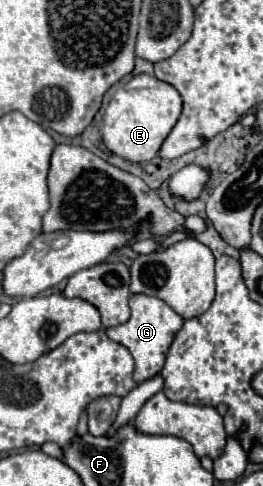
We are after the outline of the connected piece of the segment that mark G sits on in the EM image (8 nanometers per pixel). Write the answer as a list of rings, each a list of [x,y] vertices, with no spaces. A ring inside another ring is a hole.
[[[133,294],[129,298],[129,308],[131,308],[131,318],[125,324],[107,328],[105,334],[111,340],[129,348],[131,356],[135,358],[135,382],[143,382],[161,372],[169,346],[175,334],[179,332],[179,328],[183,326],[183,318],[173,308],[169,308],[163,300],[147,294]]]

